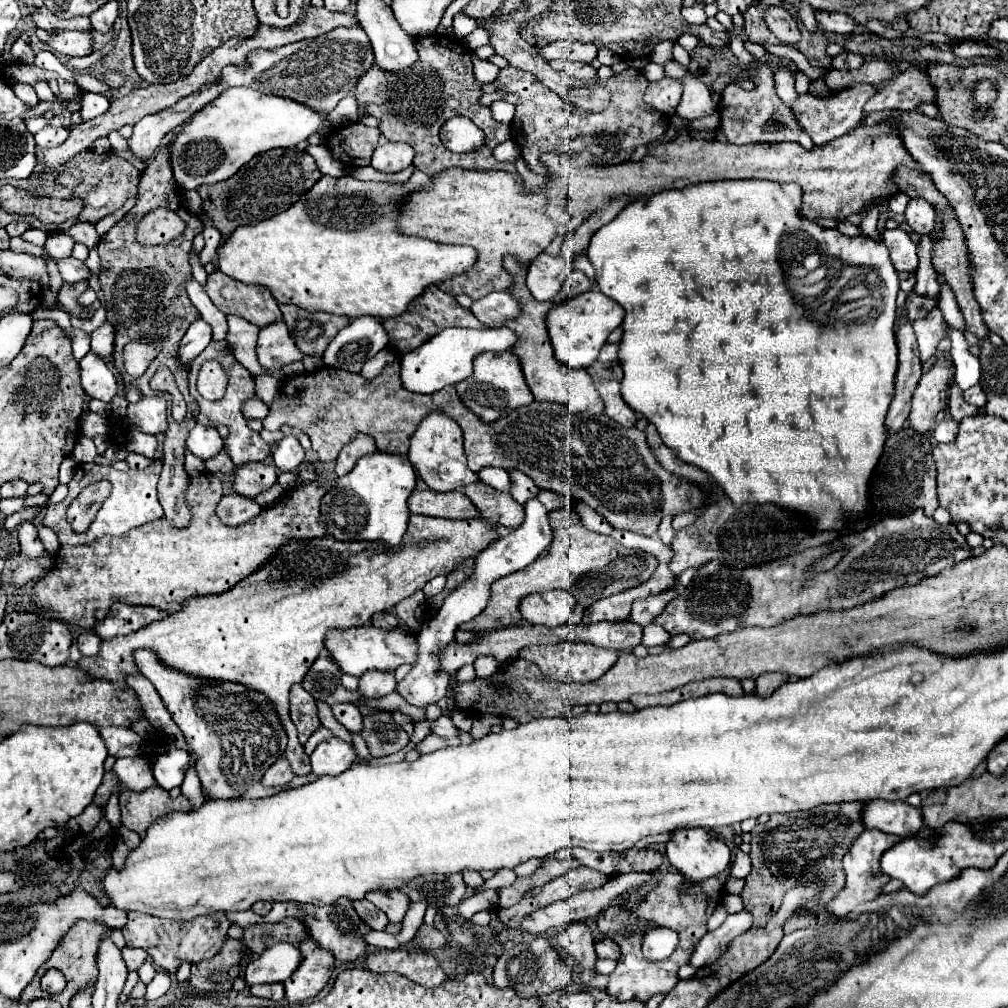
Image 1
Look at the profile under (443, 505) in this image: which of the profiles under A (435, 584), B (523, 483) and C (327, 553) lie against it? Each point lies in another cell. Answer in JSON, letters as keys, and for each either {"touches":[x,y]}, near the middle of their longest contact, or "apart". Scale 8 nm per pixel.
{"A":"apart","B":"apart","C":{"touches":[451,518]}}

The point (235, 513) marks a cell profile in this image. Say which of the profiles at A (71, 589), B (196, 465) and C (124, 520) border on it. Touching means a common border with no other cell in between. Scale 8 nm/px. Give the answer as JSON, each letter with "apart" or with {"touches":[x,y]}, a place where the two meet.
{"A":{"touches":[232,525]},"B":"apart","C":"apart"}

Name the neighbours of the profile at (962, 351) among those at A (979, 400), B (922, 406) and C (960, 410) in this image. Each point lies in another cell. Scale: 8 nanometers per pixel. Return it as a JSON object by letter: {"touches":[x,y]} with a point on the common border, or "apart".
{"A":{"touches":[970,387]},"B":{"touches":[954,371]},"C":{"touches":[958,386]}}

